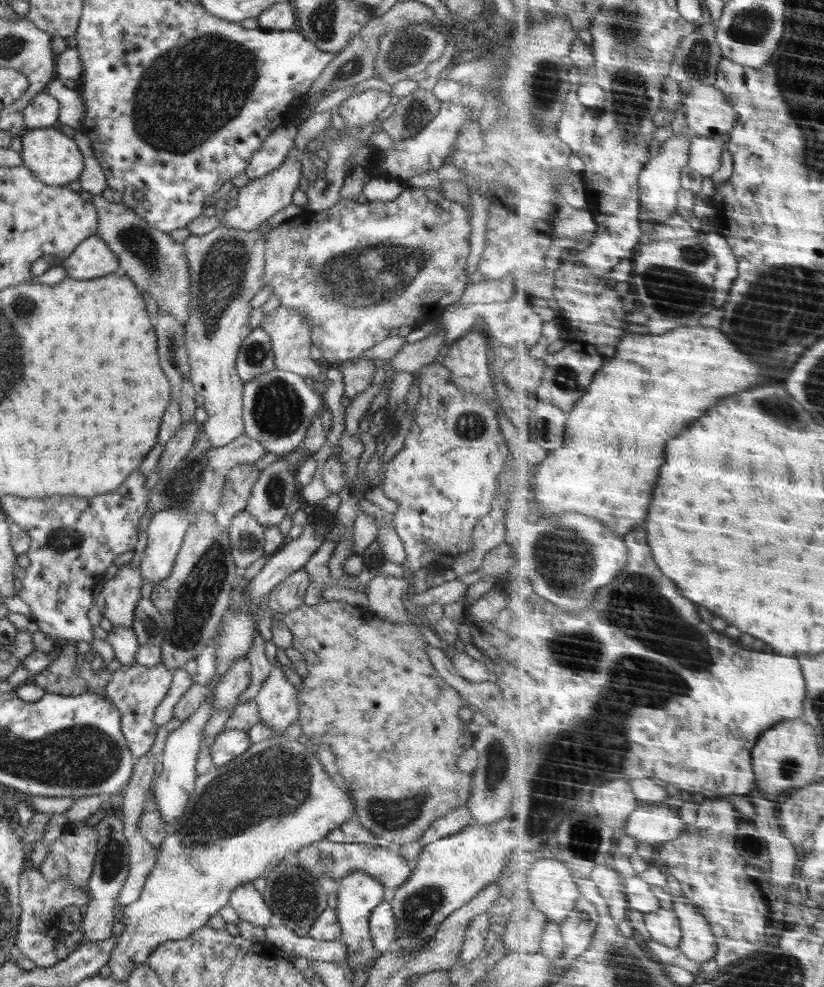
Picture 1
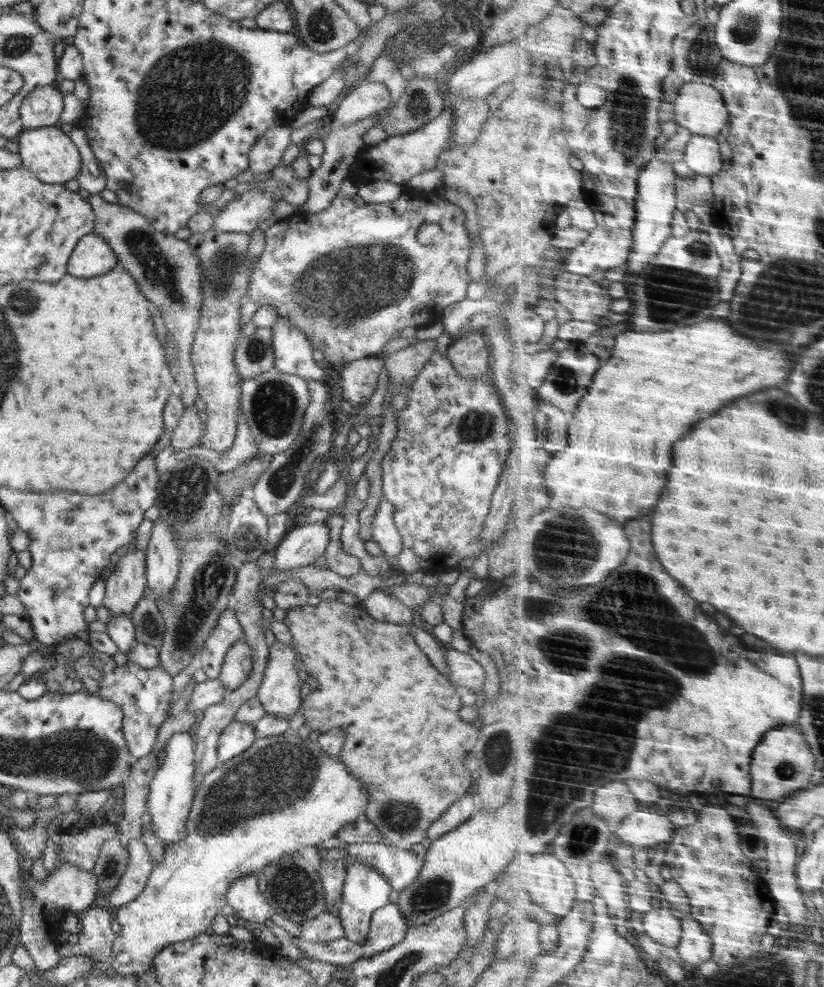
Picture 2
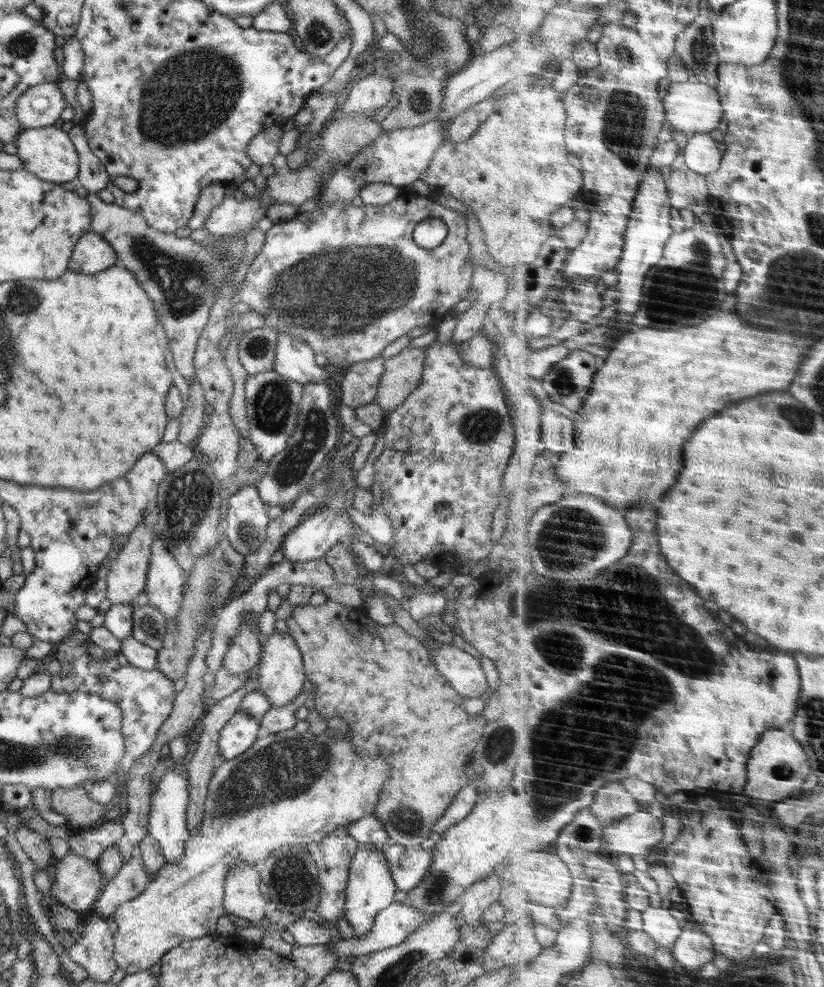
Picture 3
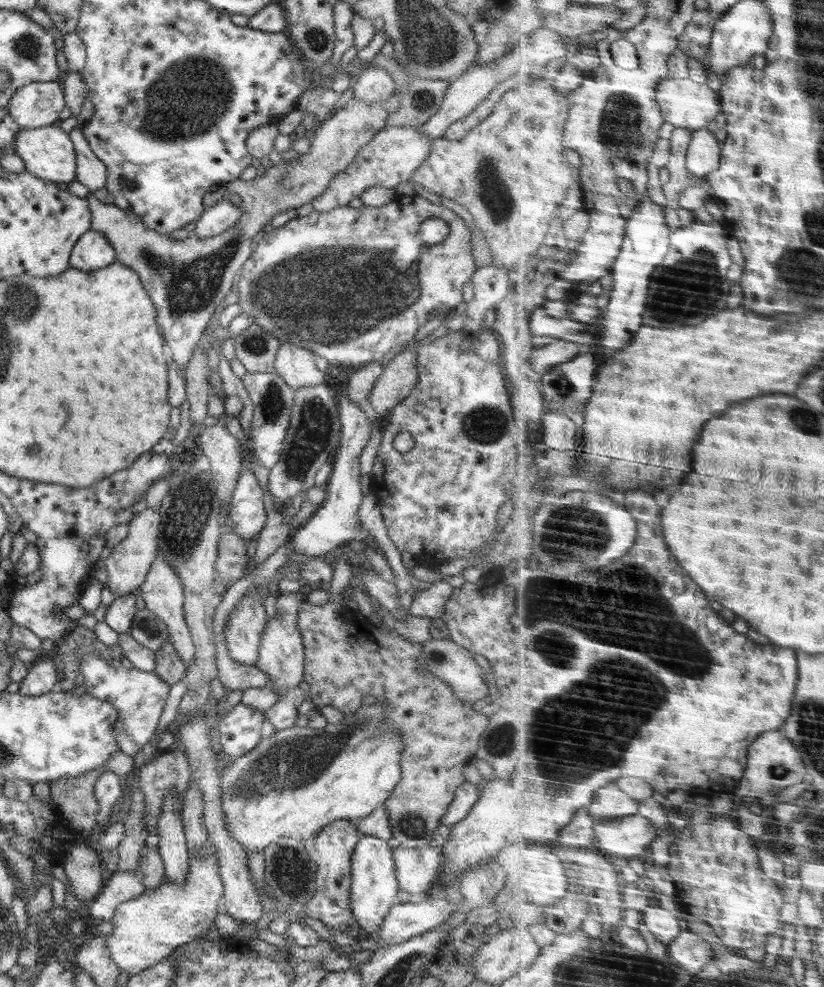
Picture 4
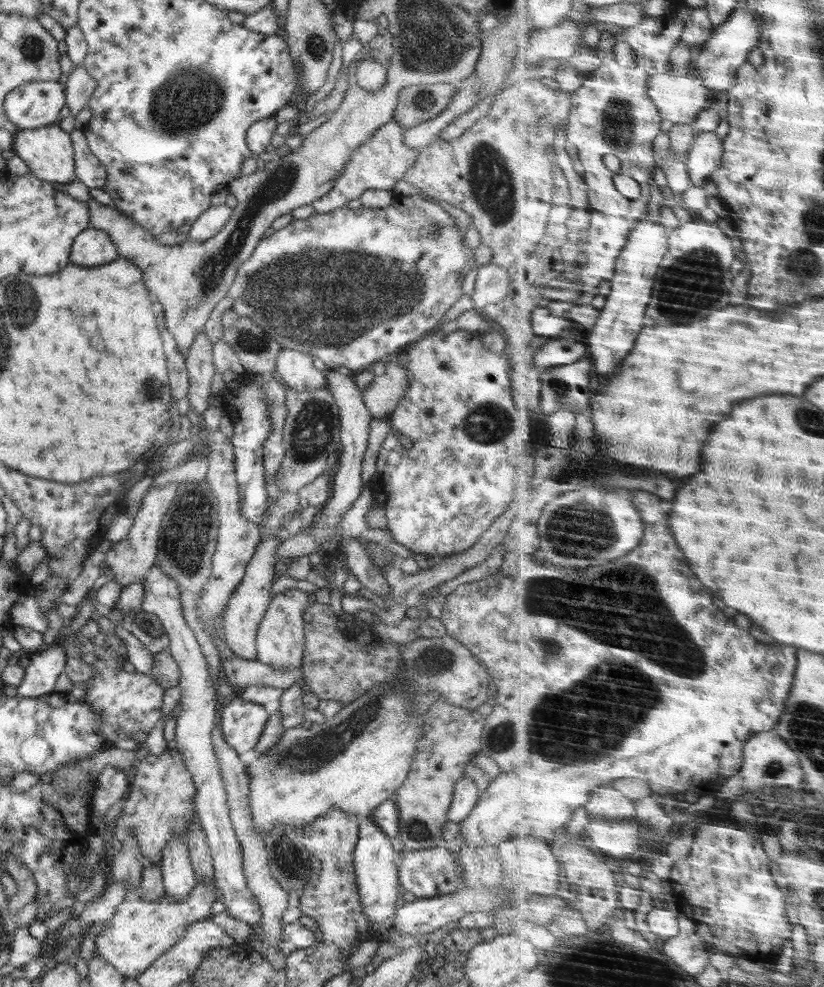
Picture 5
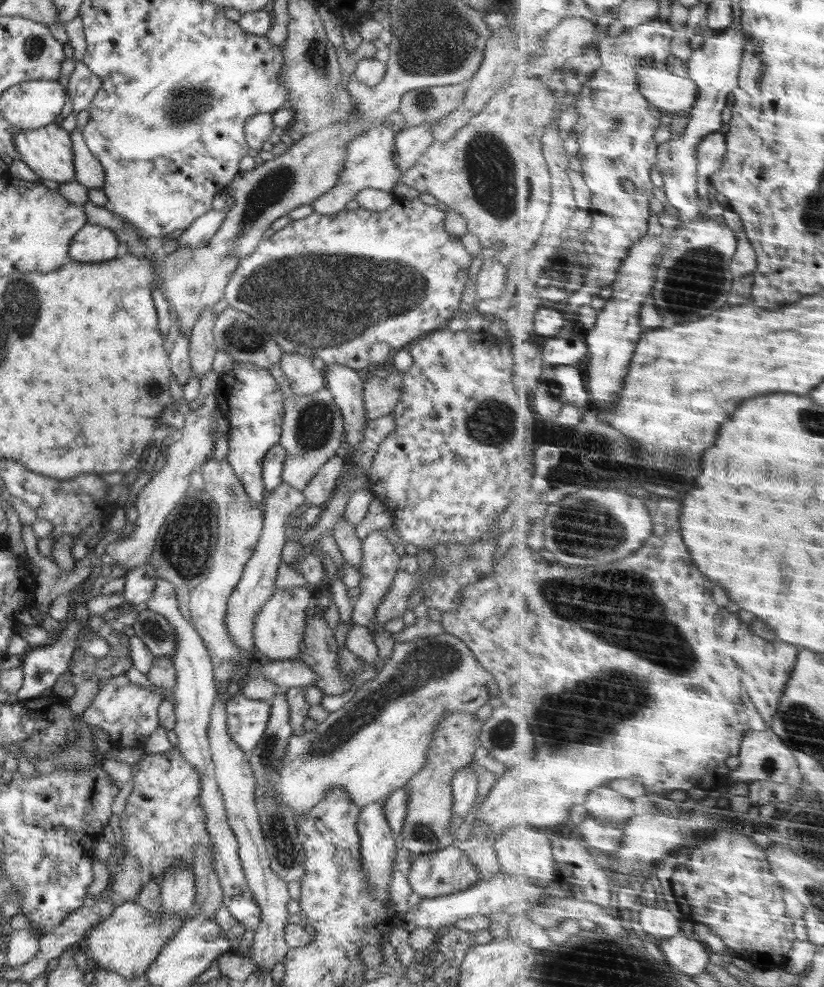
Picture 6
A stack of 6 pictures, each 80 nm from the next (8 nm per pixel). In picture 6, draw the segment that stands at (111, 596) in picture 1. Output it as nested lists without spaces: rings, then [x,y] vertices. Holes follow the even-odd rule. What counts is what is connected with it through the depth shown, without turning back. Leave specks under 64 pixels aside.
[[[213,393],[208,394],[198,410],[184,414],[185,425],[182,430],[175,432],[178,438],[169,440],[162,448],[158,448],[166,456],[166,464],[156,473],[155,477],[152,477],[149,483],[145,484],[135,500],[138,512],[135,522],[137,527],[128,536],[122,536],[106,547],[108,556],[114,558],[116,564],[124,566],[128,571],[149,564],[160,527],[167,521],[168,515],[191,487],[189,474],[199,467],[202,468],[214,454],[215,435],[210,419],[218,407],[216,396]]]

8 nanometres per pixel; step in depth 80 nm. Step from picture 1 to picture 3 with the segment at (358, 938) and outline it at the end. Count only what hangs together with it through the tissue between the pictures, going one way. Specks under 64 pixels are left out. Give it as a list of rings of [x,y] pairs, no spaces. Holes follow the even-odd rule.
[[[360,843],[349,866],[345,917],[358,938],[363,937],[372,928],[374,917],[380,910],[384,910],[395,902],[394,896],[398,891],[396,883],[391,877],[387,860],[381,851],[382,849],[380,844]]]

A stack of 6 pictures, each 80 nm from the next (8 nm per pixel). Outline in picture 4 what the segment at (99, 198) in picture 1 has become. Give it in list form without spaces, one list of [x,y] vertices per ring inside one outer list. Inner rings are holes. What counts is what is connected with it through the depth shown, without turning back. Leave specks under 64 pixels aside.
[[[355,96],[341,109],[334,111],[315,127],[315,132],[310,139],[308,154],[291,162],[281,161],[277,165],[266,169],[263,176],[256,176],[254,180],[244,181],[236,179],[224,184],[223,190],[228,194],[236,194],[241,200],[240,220],[222,234],[201,239],[194,232],[183,240],[173,239],[169,234],[161,235],[150,230],[138,216],[117,208],[112,204],[104,204],[97,200],[91,193],[85,200],[88,202],[91,213],[91,229],[101,232],[115,250],[116,262],[133,269],[140,277],[142,286],[152,299],[157,310],[158,324],[164,330],[166,342],[172,348],[172,360],[179,366],[179,370],[186,370],[187,362],[193,357],[194,349],[199,344],[203,333],[206,331],[208,321],[213,312],[220,306],[224,297],[230,293],[230,288],[235,284],[242,266],[246,263],[252,251],[255,249],[256,238],[264,233],[264,226],[268,224],[274,215],[286,210],[296,209],[309,204],[314,198],[320,197],[337,174],[346,170],[354,161],[360,148],[370,143],[374,136],[387,126],[391,100],[379,100],[378,102],[364,102]]]

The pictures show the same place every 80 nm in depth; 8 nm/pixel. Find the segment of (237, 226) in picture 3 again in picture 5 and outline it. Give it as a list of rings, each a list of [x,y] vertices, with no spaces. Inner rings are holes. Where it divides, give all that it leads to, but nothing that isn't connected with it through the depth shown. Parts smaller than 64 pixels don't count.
[[[227,205],[211,206],[184,230],[185,234],[196,242],[204,242],[218,234],[231,216],[232,209]]]

